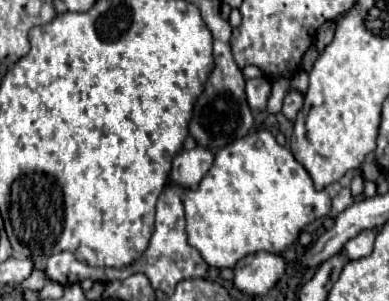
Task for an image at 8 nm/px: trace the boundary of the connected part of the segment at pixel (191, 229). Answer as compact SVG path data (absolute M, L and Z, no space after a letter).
M251 130L245 138L237 138L215 152L211 170L203 176L197 188L185 191L183 198L187 218L187 238L199 250L203 260L215 268L233 268L241 258L257 250L283 254L299 236L303 226L329 214L331 200L325 190L315 190L305 166L297 162L287 146L277 144L269 130Z

